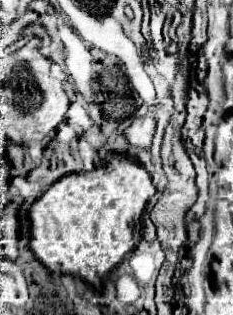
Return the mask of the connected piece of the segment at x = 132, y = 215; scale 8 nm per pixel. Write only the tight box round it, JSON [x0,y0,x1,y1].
[31,156,157,286]

